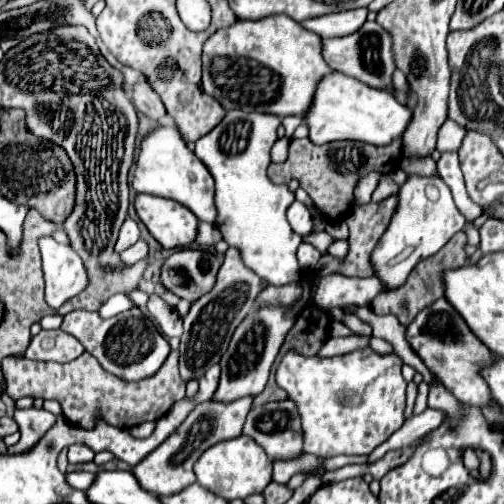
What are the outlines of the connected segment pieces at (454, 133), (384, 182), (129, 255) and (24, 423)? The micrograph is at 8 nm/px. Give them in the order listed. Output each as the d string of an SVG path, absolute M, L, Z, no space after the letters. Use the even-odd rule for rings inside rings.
M447 120L445 126L439 130L439 140L437 140L437 150L443 152L459 152L461 142L465 138L467 130L461 128L457 122Z
M381 176L375 192L373 192L373 202L381 202L387 196L397 196L399 186L391 180L391 176Z
M139 240L137 244L133 244L131 248L127 248L125 252L121 252L121 254L119 254L121 264L123 264L125 268L129 268L129 266L137 264L137 262L139 262L139 260L143 260L145 256L147 256L147 242L145 242L145 240Z
M29 408L29 410L15 410L15 420L19 424L21 440L9 448L11 454L27 452L31 444L37 444L39 436L43 436L43 432L47 432L47 428L55 422L55 416L47 410Z

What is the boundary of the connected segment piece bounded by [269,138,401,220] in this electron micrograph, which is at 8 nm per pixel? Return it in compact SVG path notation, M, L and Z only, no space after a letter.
M301 138L291 140L289 158L283 164L269 166L269 180L273 184L289 184L291 180L299 180L299 186L311 196L311 200L327 220L341 220L353 206L353 188L359 176L365 176L367 172L389 174L397 168L399 160L401 140L391 142L389 146L373 146L363 142L331 142L315 146L307 138Z

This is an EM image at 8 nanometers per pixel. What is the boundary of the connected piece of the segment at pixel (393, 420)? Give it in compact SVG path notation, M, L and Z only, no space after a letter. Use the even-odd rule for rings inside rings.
M371 346L343 356L317 358L287 352L277 368L277 384L295 402L301 416L303 452L315 456L371 454L405 422L405 388L401 376L403 360L391 354L377 354Z

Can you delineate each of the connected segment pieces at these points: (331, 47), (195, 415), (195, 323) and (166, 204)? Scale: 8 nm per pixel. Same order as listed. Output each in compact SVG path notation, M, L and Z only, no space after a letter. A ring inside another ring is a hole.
M365 22L357 32L349 36L323 40L323 58L337 72L353 76L373 88L391 86L391 74L395 70L395 62L391 56L391 38L383 28L379 28L377 22Z
M245 396L245 398L239 398L239 400L227 402L227 404L207 400L199 406L195 406L195 410L189 412L189 416L177 428L177 432L173 432L161 446L157 446L153 452L149 452L147 458L143 458L139 464L135 464L131 468L131 472L137 478L139 486L143 490L155 494L155 496L169 496L173 492L179 492L179 488L185 488L187 484L193 484L195 482L195 474L193 474L195 460L211 444L237 438L243 430L245 416L251 410L251 404L253 404L253 396Z
M229 248L225 252L225 260L219 268L213 290L201 296L195 304L191 304L187 316L183 318L183 336L181 336L181 346L179 346L179 370L185 382L199 380L211 364L221 360L237 324L241 324L247 312L251 312L261 292L263 292L261 280L253 272L247 272L247 268L243 268L243 262L239 260L239 252L235 252L235 248Z
M137 194L135 212L163 248L185 248L197 236L197 218L175 200Z

